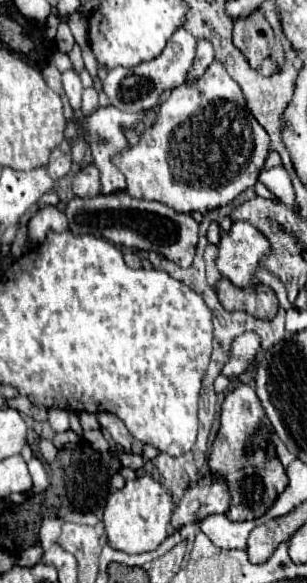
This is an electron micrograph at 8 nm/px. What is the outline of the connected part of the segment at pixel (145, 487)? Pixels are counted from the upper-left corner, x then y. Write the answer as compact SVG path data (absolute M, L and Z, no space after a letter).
M143 475L135 481L125 481L123 489L117 489L109 499L103 515L105 533L111 547L117 547L125 553L143 553L153 551L169 535L167 527L173 513L173 497L165 485L161 485L151 475Z

